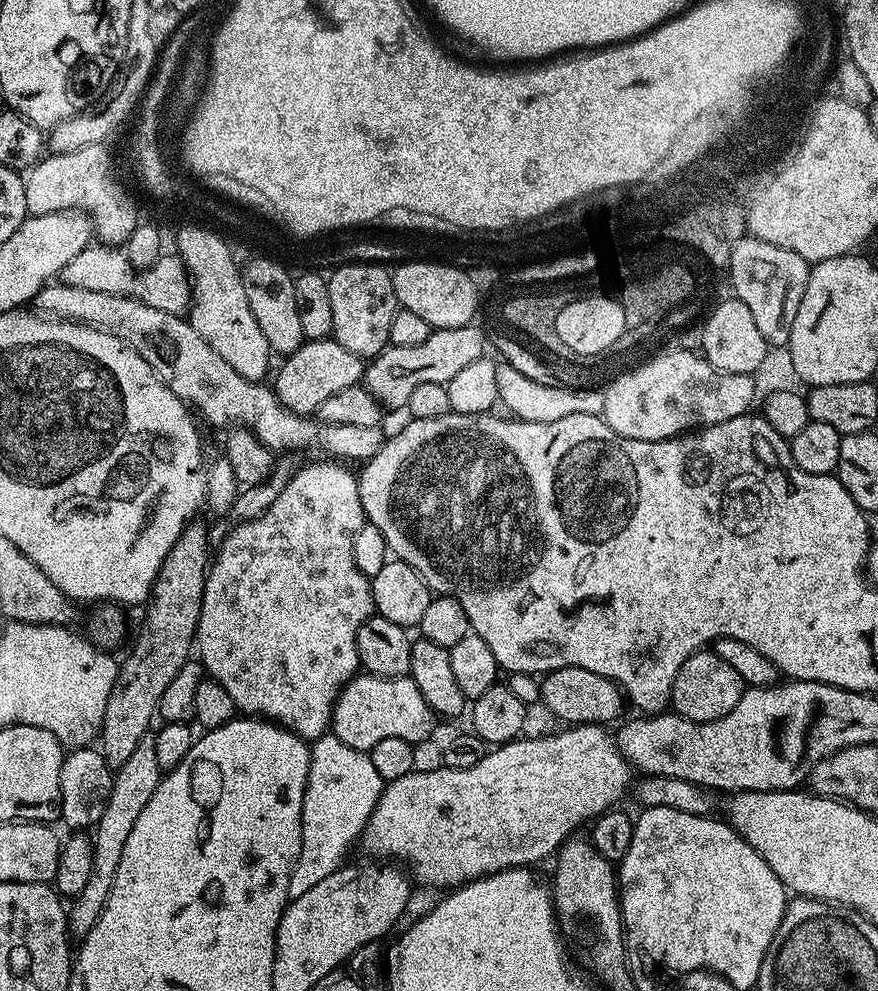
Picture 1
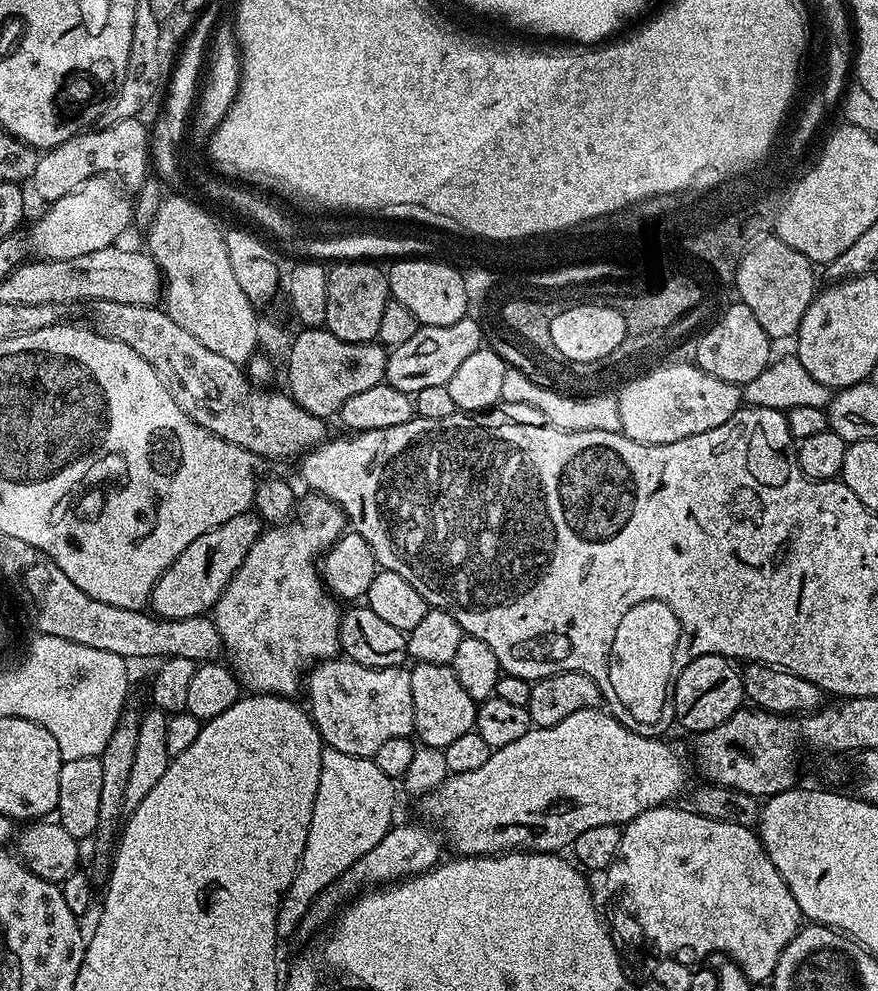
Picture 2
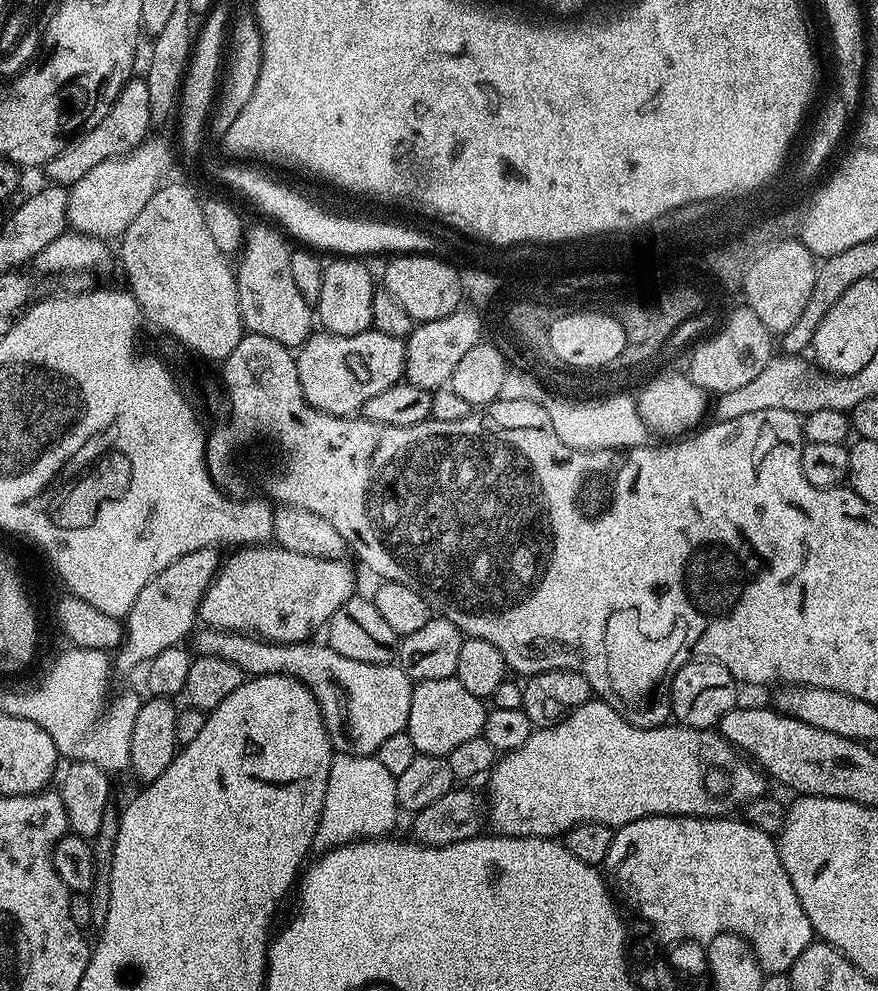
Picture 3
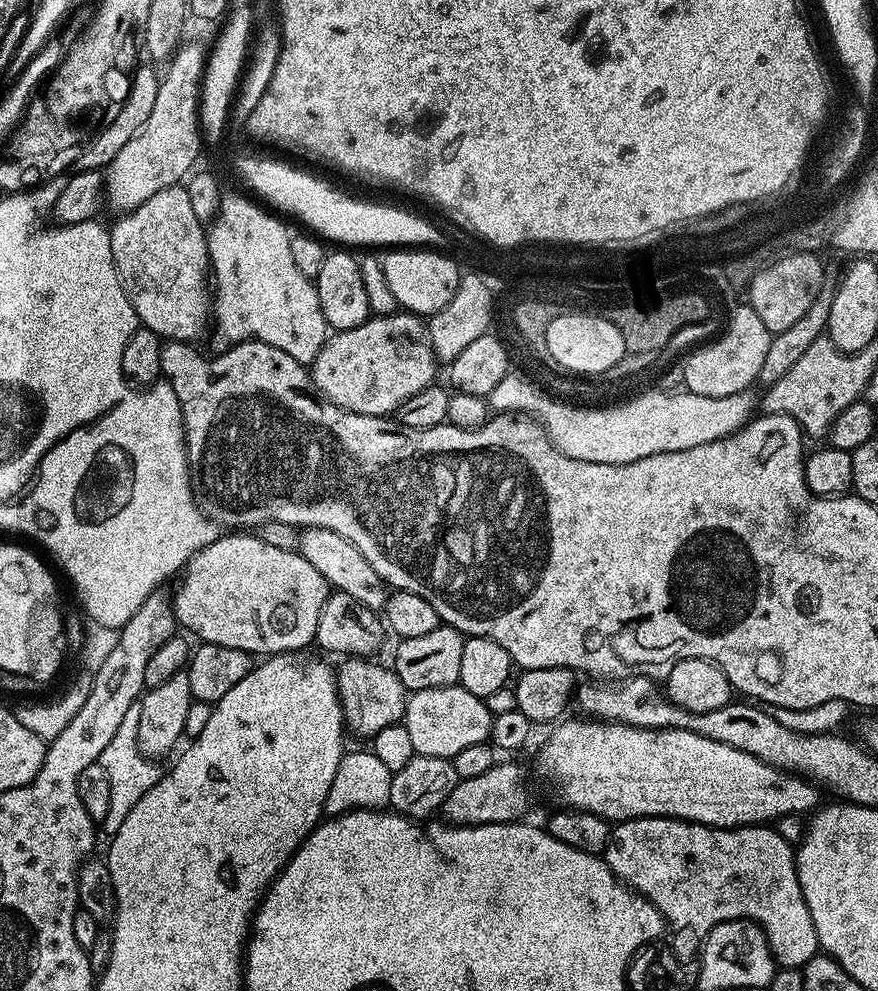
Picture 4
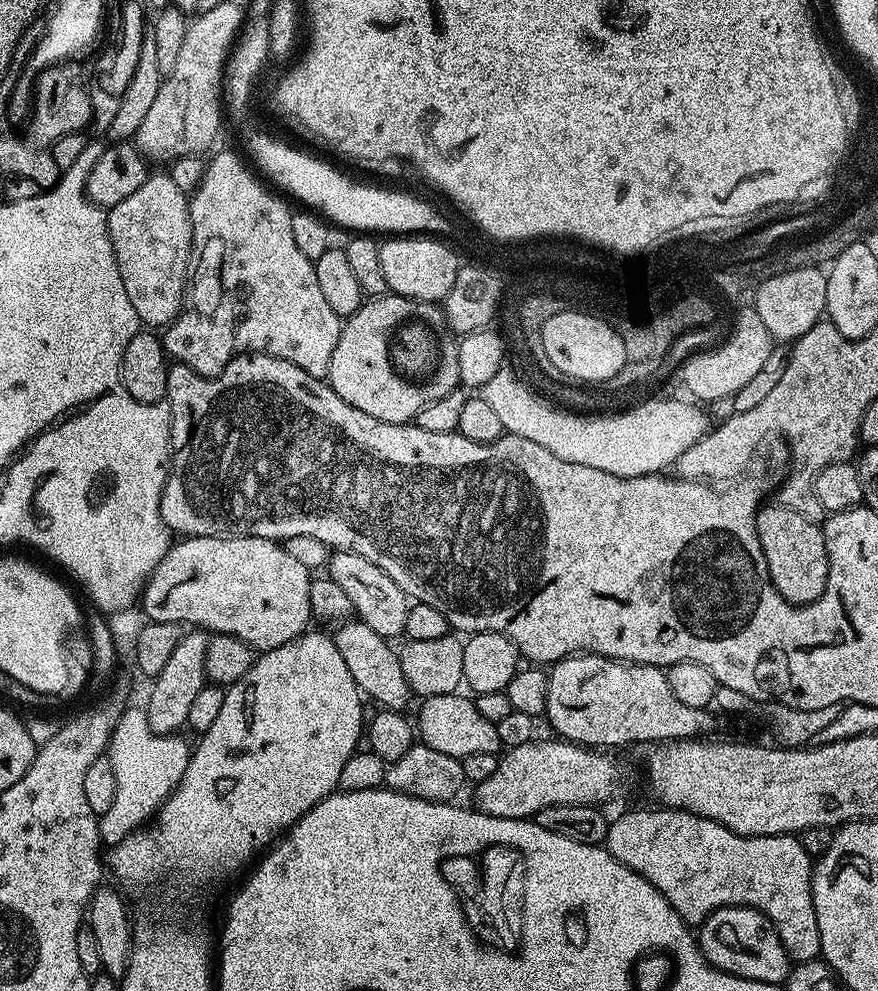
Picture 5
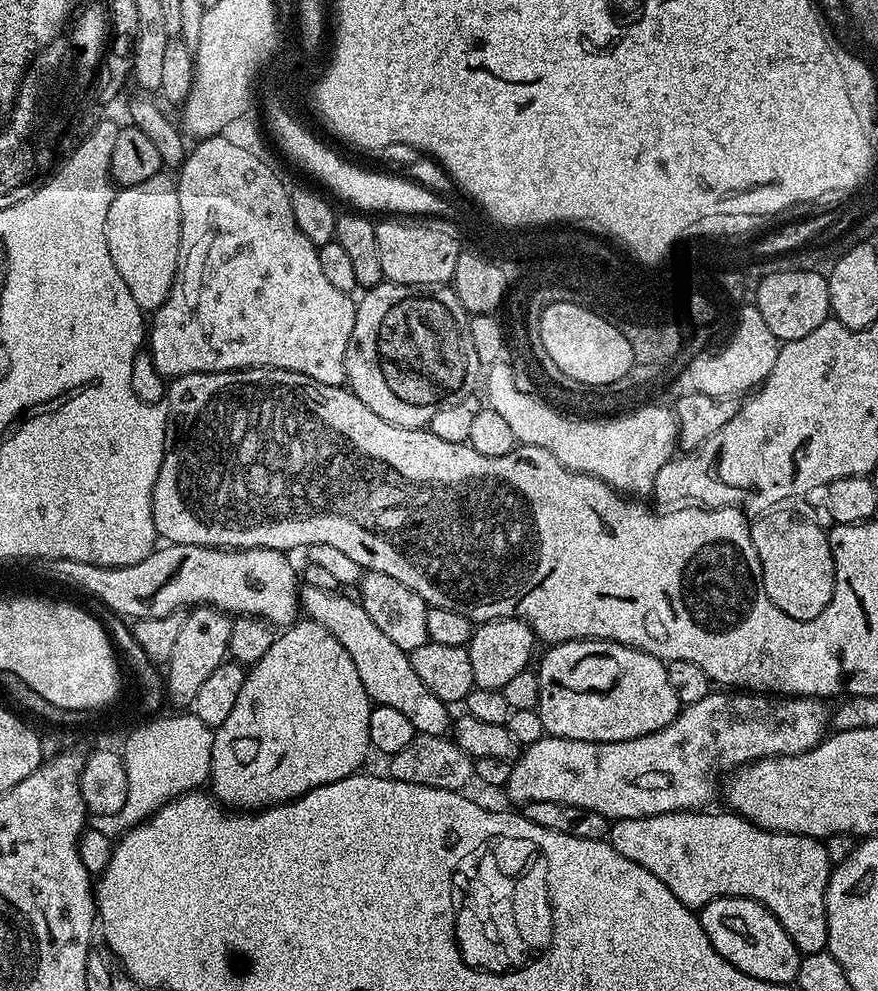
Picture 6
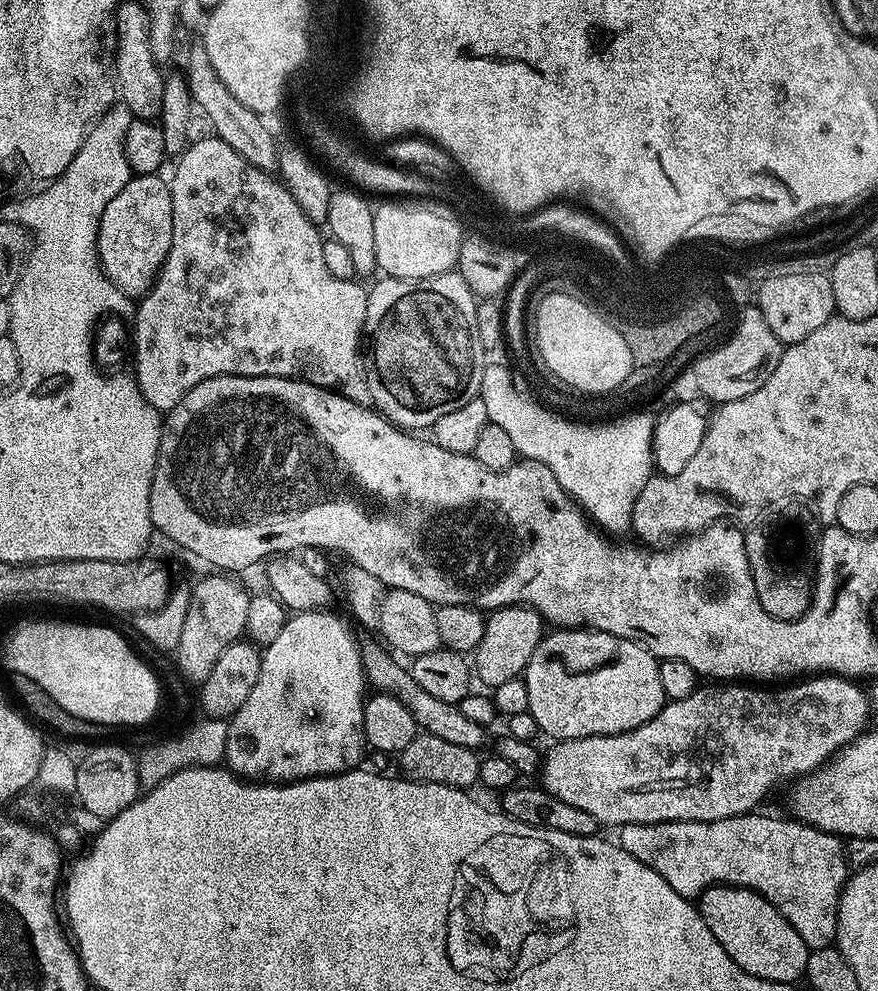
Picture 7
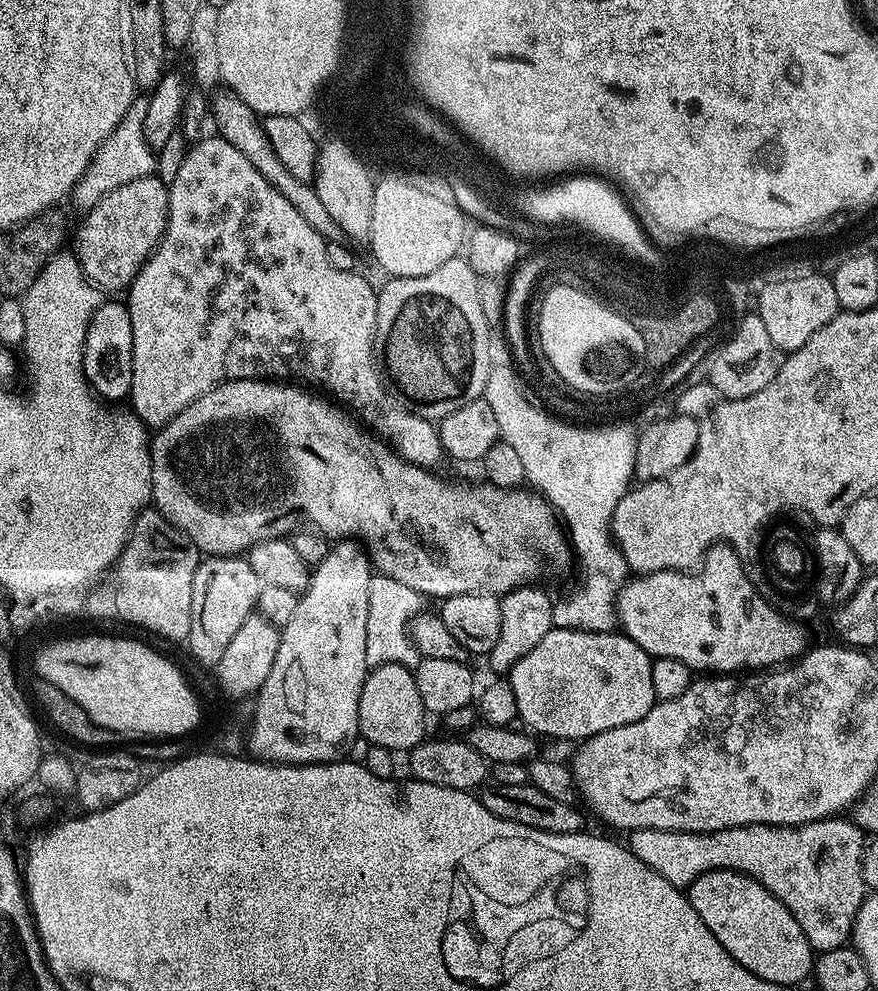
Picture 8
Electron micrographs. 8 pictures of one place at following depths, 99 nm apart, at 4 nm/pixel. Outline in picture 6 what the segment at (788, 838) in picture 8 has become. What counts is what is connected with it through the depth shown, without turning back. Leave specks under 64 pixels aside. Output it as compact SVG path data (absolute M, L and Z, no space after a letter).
M712 810L667 812L666 814L658 814L657 816L617 820L610 828L611 846L614 850L618 850L618 854L622 854L622 858L630 858L630 862L638 862L638 866L650 870L650 874L654 874L654 878L658 878L658 882L662 882L666 886L666 890L670 890L670 894L674 894L674 898L678 898L678 902L682 902L687 908L699 910L705 904L711 902L711 900L717 900L723 896L745 896L751 900L757 900L762 906L766 906L766 910L770 910L770 914L774 914L774 918L778 918L778 922L784 927L786 934L790 934L790 938L796 943L796 948L801 954L825 951L828 947L826 886L828 885L828 879L834 865L828 856L828 851L824 849L823 843L815 836L799 836L793 832L767 832L766 829L759 828L752 821L736 815L735 811L732 810L723 810L724 812L716 813L708 811Z

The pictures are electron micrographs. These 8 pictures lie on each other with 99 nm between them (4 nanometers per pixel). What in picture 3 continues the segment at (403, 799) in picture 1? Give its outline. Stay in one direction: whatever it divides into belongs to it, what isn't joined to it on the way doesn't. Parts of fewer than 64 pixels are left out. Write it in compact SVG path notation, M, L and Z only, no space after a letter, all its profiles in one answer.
M589 698L578 710L574 710L564 720L551 724L548 728L536 728L518 750L501 755L496 767L487 777L488 796L486 795L486 820L491 831L501 836L537 836L538 838L560 838L564 833L579 824L605 824L610 829L619 830L630 822L638 822L647 816L706 816L724 818L736 807L747 806L754 798L765 795L764 780L766 776L755 763L749 762L733 748L723 736L712 730L701 731L699 728L687 728L685 724L669 722L659 724L656 728L639 728L624 720L608 703L599 698Z

